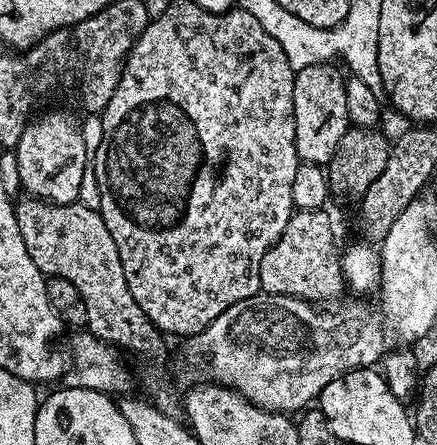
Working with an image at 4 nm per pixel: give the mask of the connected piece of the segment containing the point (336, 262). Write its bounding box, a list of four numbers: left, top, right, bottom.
[260,208,346,302]

